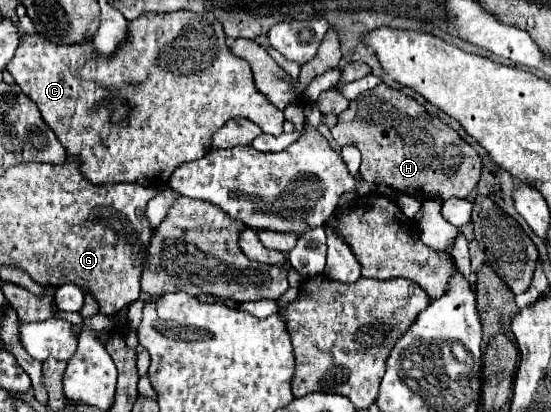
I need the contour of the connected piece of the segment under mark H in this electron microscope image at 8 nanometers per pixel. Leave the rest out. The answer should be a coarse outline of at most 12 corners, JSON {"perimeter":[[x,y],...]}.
{"perimeter":[[379,84],[337,116],[359,174],[467,198],[481,160],[411,96]]}

